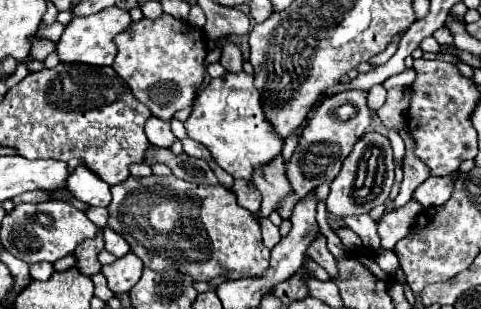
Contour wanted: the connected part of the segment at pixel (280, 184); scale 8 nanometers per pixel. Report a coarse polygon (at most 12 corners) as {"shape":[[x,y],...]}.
{"shape":[[282,156],[252,178],[262,194],[256,220],[268,218],[274,202],[290,194]]}

